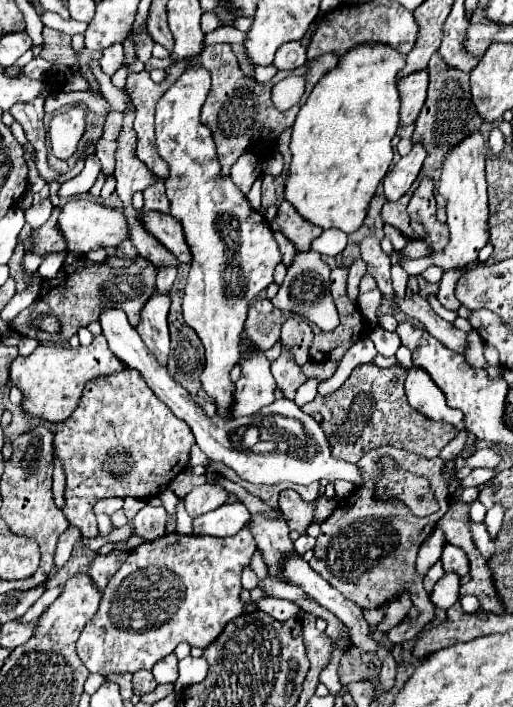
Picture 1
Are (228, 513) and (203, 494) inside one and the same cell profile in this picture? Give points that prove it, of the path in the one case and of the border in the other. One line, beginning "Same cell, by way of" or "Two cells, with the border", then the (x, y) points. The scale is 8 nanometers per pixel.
Two cells, with the border (194, 518), (199, 517), (201, 514), (206, 514), (208, 511), (218, 509), (218, 507), (221, 507), (222, 505), (224, 505), (224, 503), (227, 503)

